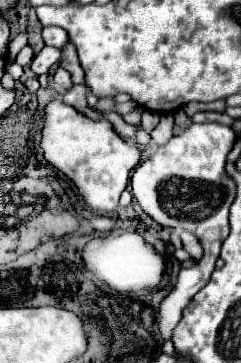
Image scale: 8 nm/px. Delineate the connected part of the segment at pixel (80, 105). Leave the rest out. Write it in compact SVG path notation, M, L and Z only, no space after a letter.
M74 85L62 99L68 103L68 105L72 105L72 107L76 107L80 113L84 113L86 117L90 117L90 119L100 119L100 115L96 113L96 111L92 111L92 109L88 109L88 103L86 103L86 93L88 93L88 87L86 85Z

